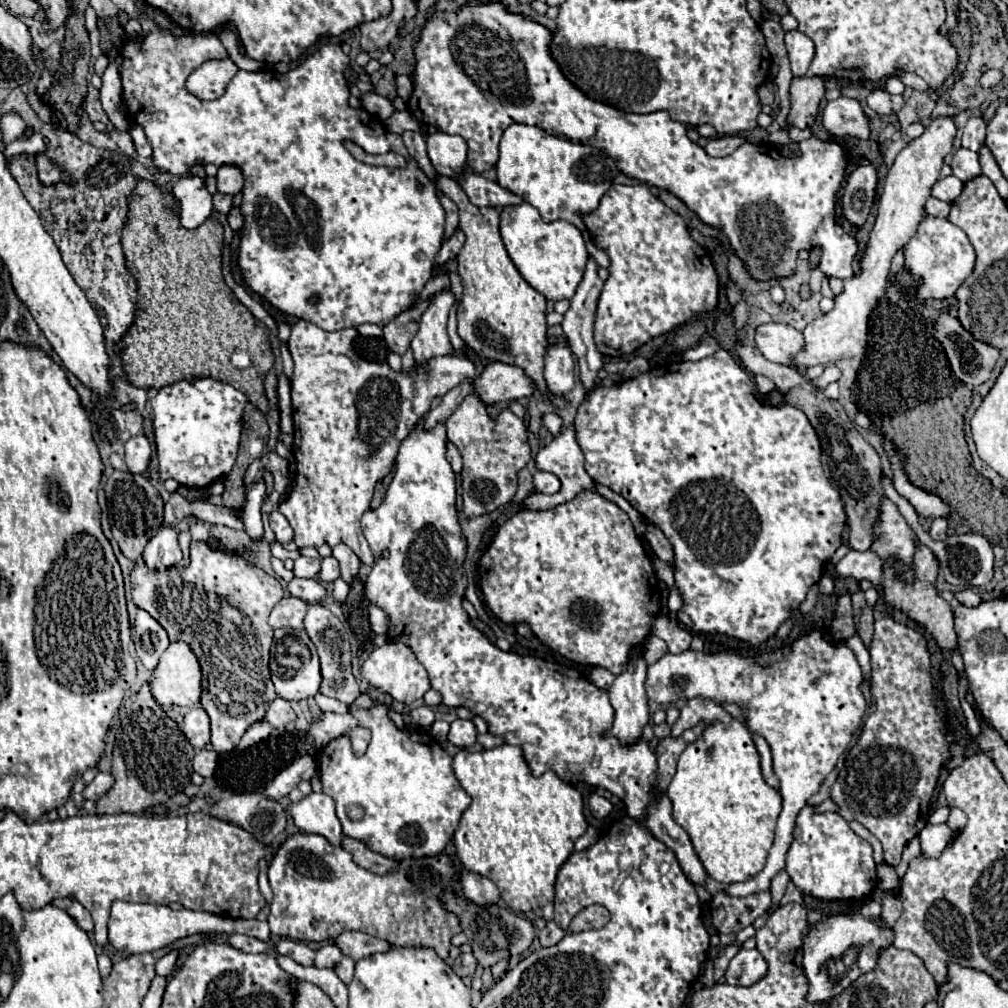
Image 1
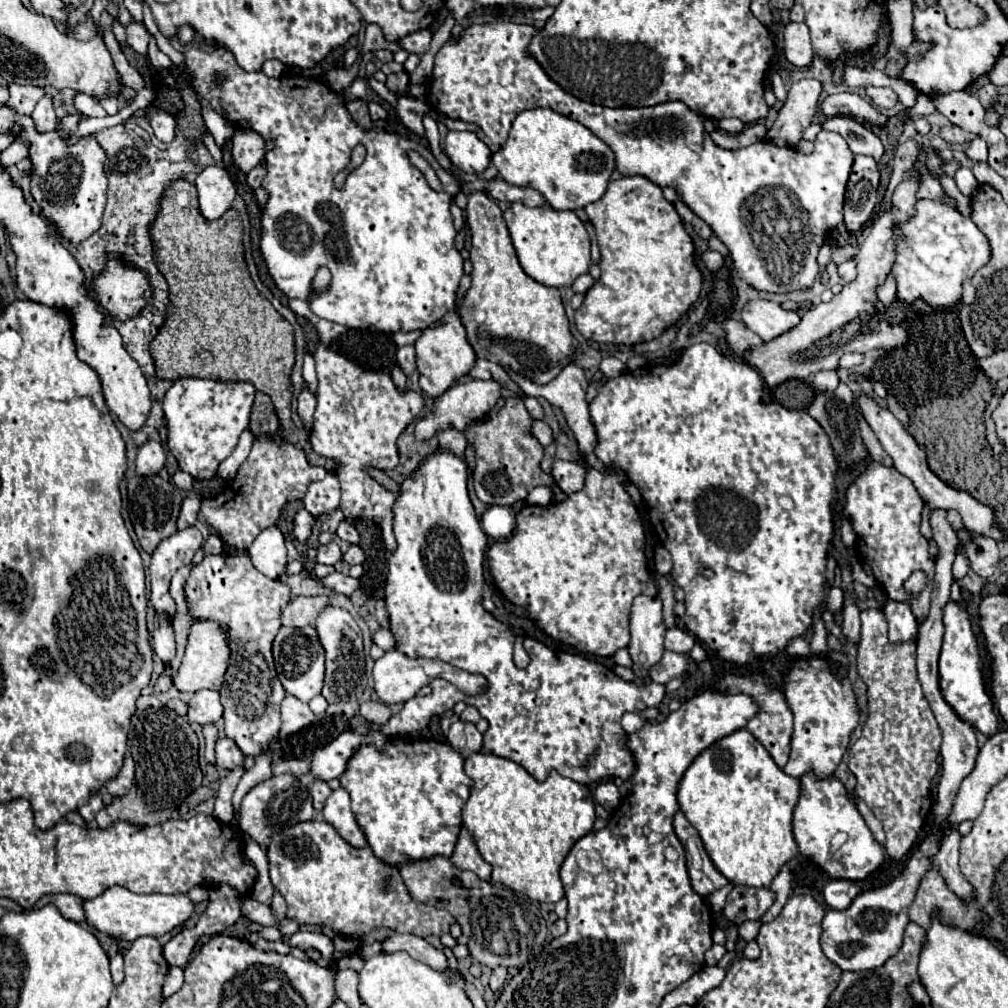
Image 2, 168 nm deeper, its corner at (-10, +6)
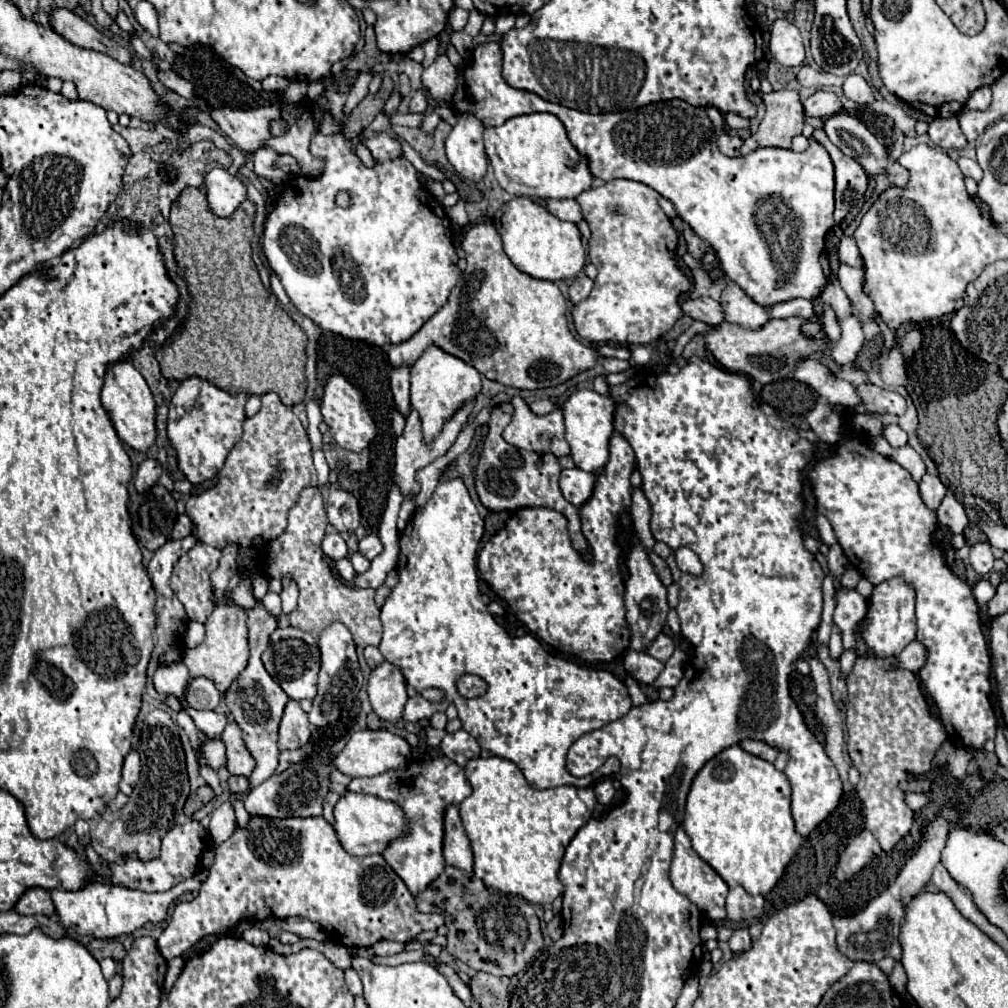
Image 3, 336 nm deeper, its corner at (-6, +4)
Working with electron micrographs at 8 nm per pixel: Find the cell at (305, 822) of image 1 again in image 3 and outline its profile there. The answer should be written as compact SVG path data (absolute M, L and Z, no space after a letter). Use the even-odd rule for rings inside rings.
M367 793L343 795L341 801L335 805L335 825L333 827L339 835L343 849L353 855L381 853L389 843L405 837L409 831L401 805L397 805L393 801L379 799L375 795L367 795Z

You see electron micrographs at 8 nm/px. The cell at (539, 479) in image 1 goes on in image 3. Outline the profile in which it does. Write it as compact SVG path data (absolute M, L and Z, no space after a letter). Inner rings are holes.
M565 469L561 473L559 479L561 485L561 493L563 497L573 503L575 507L581 507L583 503L587 503L593 495L593 487L595 487L595 477L591 473L585 473L581 469Z

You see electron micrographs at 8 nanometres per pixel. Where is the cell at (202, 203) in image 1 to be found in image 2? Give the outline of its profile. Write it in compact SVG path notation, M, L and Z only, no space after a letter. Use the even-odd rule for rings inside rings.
M221 165L205 167L195 177L195 187L199 191L199 211L205 219L219 219L235 199L235 185Z

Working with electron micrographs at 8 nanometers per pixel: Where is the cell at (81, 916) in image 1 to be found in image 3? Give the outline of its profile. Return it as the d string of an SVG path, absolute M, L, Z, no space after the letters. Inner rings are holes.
M31 887L27 889L21 899L13 907L19 915L53 915L53 903L49 901L49 891L41 887Z

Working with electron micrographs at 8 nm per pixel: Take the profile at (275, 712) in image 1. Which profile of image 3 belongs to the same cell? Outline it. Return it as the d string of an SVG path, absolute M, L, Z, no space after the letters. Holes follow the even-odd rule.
M289 701L279 725L279 749L299 749L309 741L309 735L307 713L297 701Z

